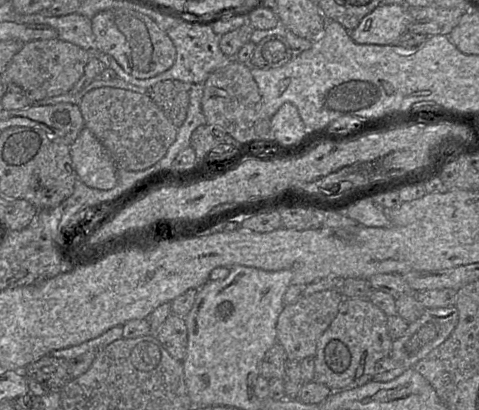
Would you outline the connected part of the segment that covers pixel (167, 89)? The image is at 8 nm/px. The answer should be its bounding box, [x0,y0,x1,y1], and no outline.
[147,81,189,128]

